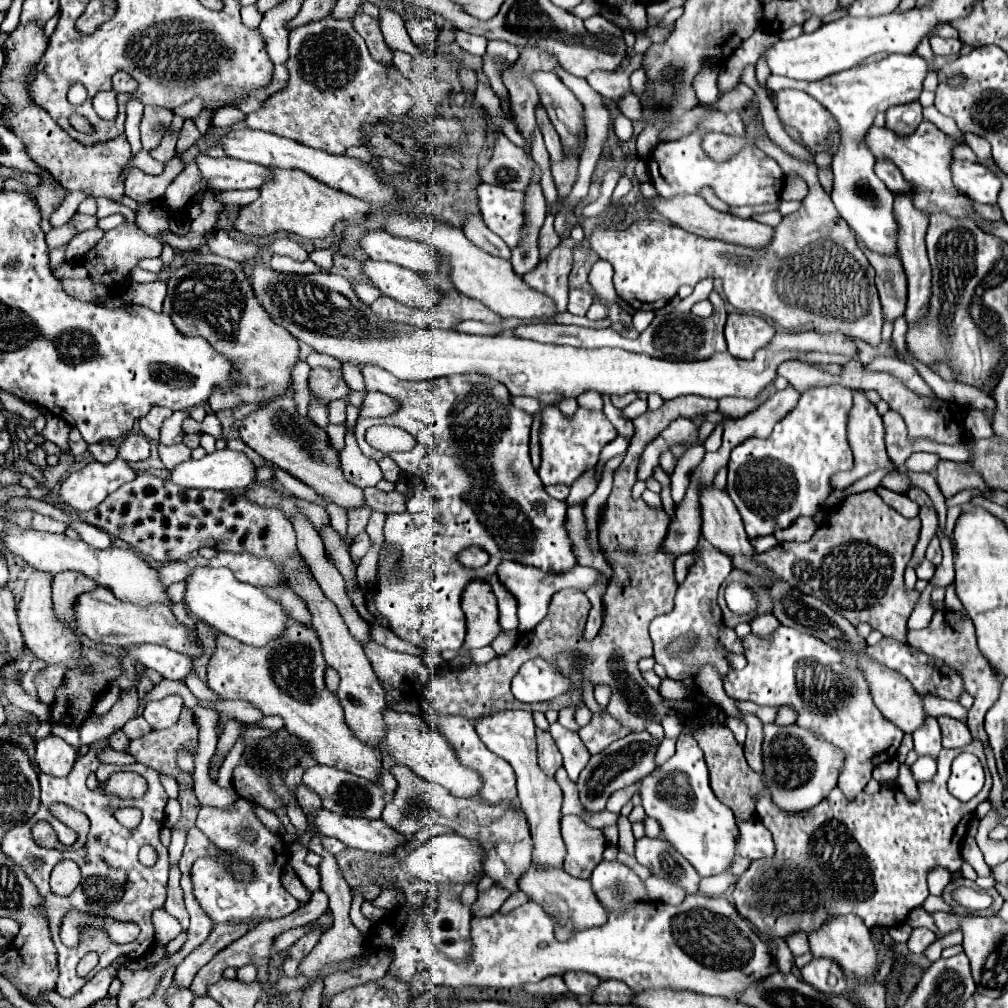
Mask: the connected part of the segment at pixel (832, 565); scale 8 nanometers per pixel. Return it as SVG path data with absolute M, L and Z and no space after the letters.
M874 490L862 494L848 494L836 506L838 508L830 508L826 512L826 522L820 524L812 540L776 544L772 550L762 552L756 558L764 562L778 578L786 580L788 584L796 586L806 594L814 594L816 598L824 600L830 608L846 616L854 626L860 622L868 622L874 630L882 632L884 636L906 644L906 622L920 598L920 592L906 592L902 576L912 556L914 544L918 542L918 519L906 519L890 506L880 508L880 496Z

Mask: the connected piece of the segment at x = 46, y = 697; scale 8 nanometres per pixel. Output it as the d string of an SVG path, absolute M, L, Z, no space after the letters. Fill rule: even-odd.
M48 666L48 668L44 670L44 674L36 678L40 702L52 704L52 700L56 700L56 688L58 688L58 686L62 684L62 680L64 680L64 668L66 668L66 666Z

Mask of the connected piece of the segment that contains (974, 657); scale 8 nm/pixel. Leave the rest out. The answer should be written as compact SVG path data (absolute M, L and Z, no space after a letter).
M950 610L934 612L934 618L928 624L928 628L908 632L908 644L936 660L942 660L948 668L952 668L962 678L964 690L974 698L974 706L968 712L966 724L968 724L972 736L982 740L982 744L986 744L988 736L984 732L984 714L990 710L990 706L1000 696L1000 682L994 676L992 666L988 664L988 660L982 656L982 652L976 646L976 634L974 634L972 620L966 614L956 614Z

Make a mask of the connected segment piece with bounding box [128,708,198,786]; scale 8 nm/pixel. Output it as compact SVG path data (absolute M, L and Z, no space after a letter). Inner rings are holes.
M184 708L180 720L166 730L152 730L150 734L130 740L128 752L144 766L150 766L158 772L174 776L180 786L192 786L192 776L184 774L176 766L176 752L182 746L194 748L198 744L198 728L194 724L192 712Z

